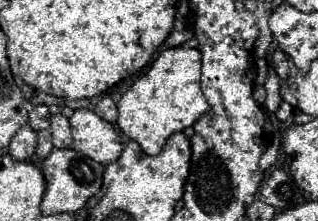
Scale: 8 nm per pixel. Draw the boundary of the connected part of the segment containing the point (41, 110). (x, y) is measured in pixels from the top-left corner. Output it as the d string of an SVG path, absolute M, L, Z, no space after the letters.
M38 105L34 107L30 113L28 113L28 125L34 129L34 131L42 131L48 127L48 109L44 105Z

